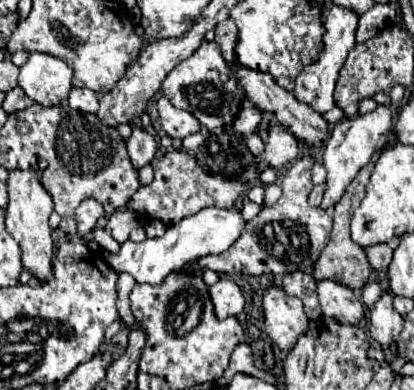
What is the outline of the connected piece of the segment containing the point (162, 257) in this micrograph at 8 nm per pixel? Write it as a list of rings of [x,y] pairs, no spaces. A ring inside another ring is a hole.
[[[236,206],[230,208],[204,208],[198,214],[184,218],[182,222],[170,226],[164,236],[160,238],[146,238],[144,242],[136,244],[126,240],[120,246],[118,254],[108,256],[108,264],[116,272],[130,274],[138,284],[160,284],[170,272],[182,270],[186,264],[200,260],[208,254],[226,252],[244,232],[246,220],[242,218],[242,210]]]

